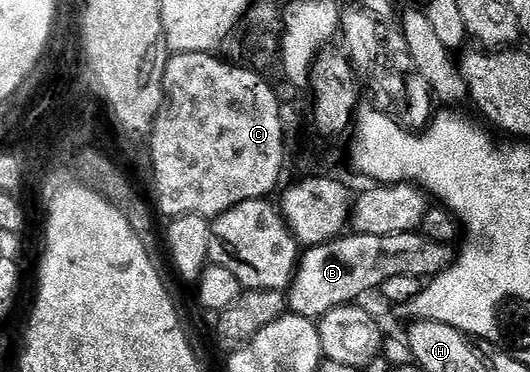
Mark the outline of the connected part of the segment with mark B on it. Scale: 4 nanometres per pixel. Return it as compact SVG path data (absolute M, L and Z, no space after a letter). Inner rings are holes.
M418 231L388 236L344 234L300 255L289 289L289 308L292 313L315 322L329 314L329 310L362 301L366 292L382 289L389 278L401 274L433 278L450 267L456 256L452 245L433 242Z

